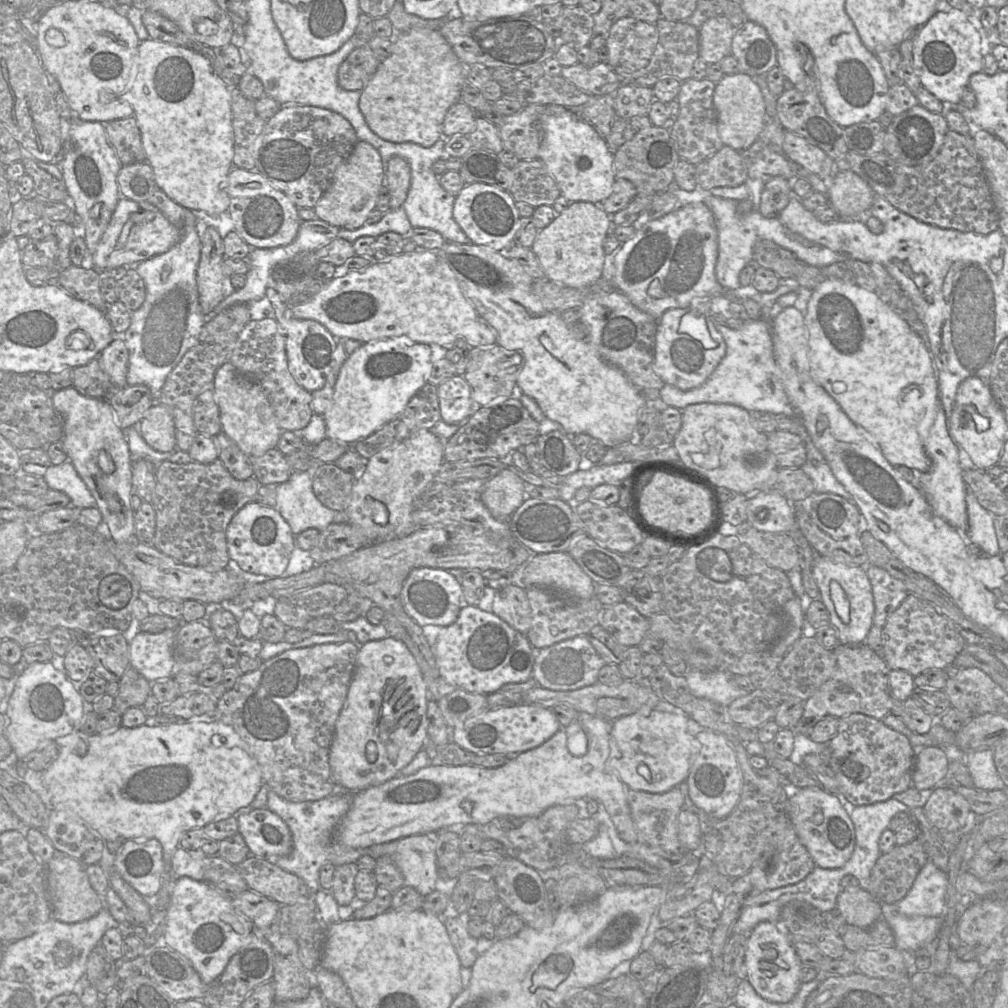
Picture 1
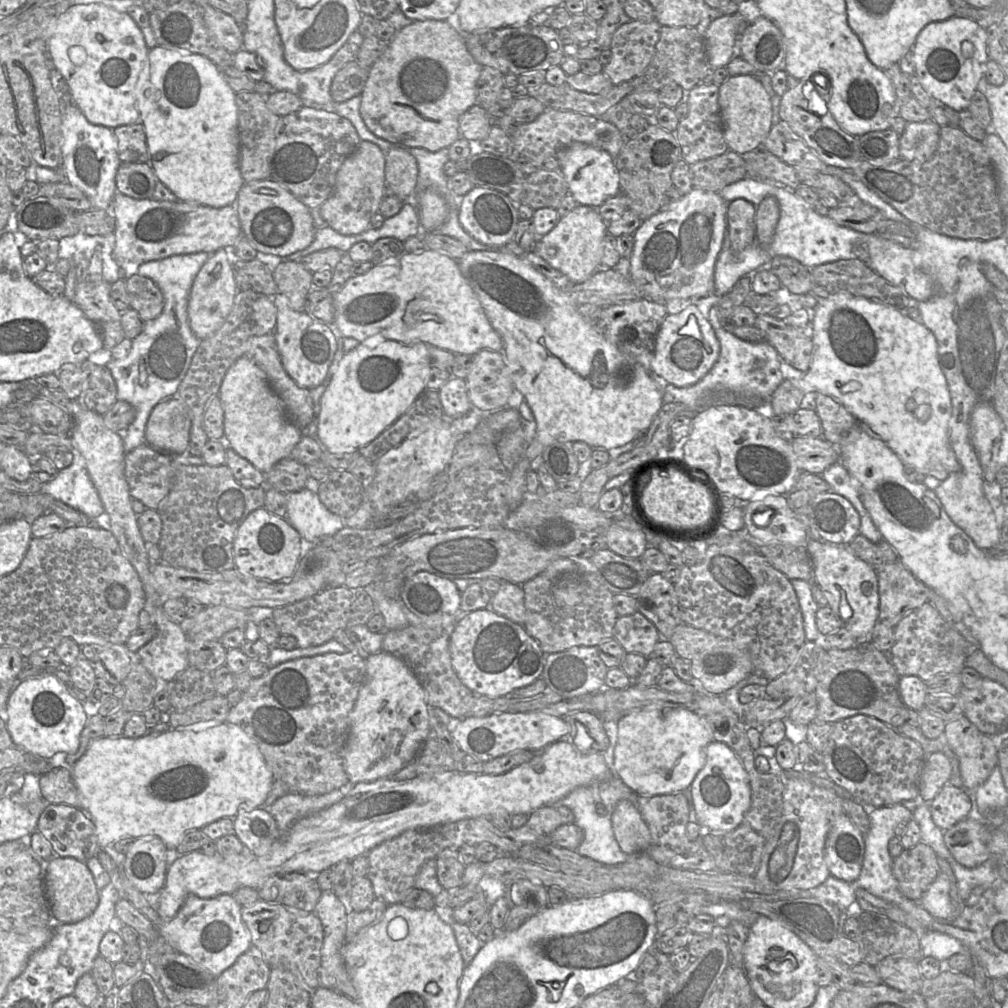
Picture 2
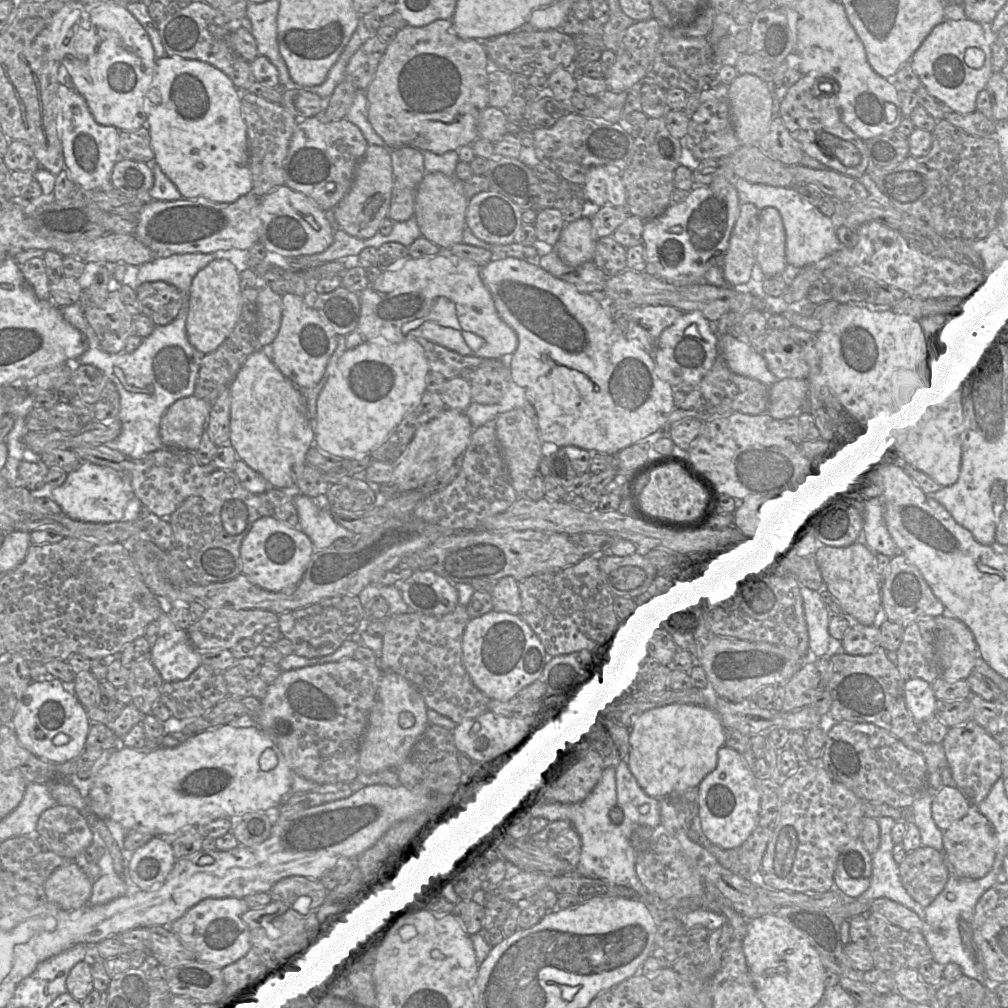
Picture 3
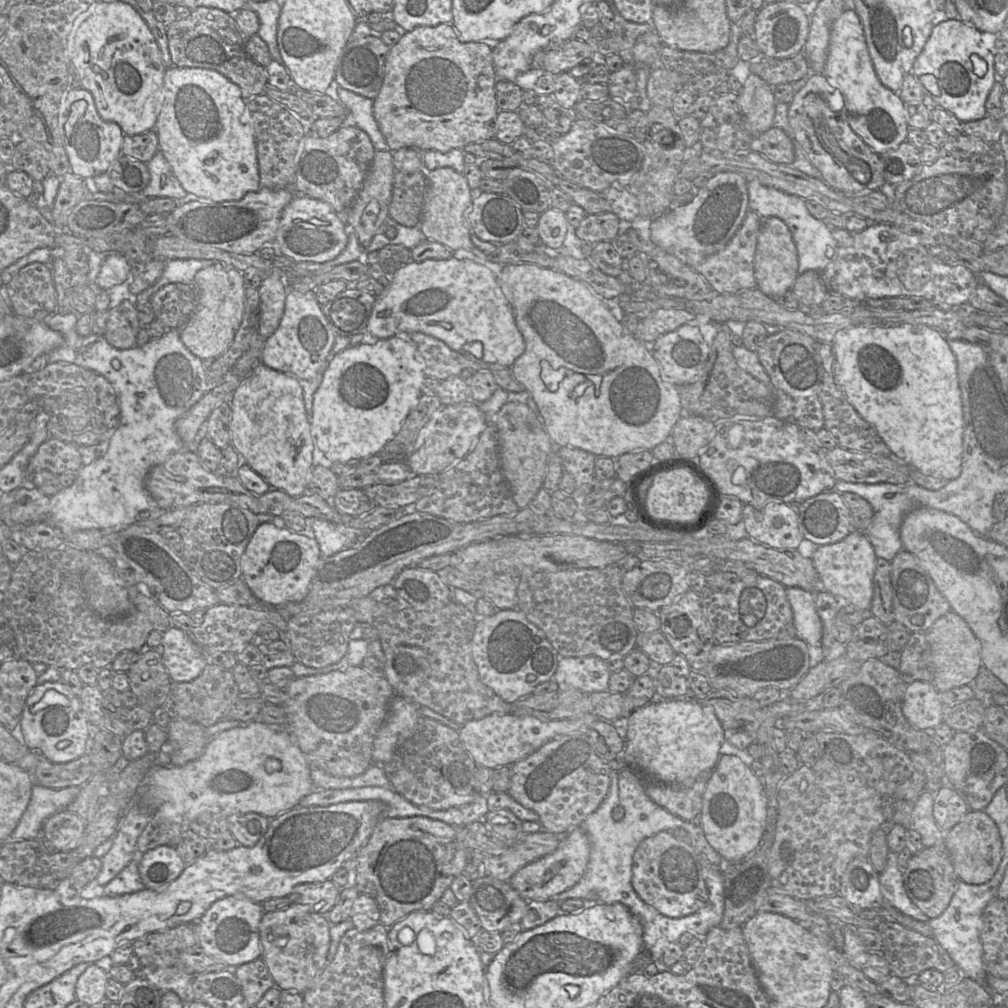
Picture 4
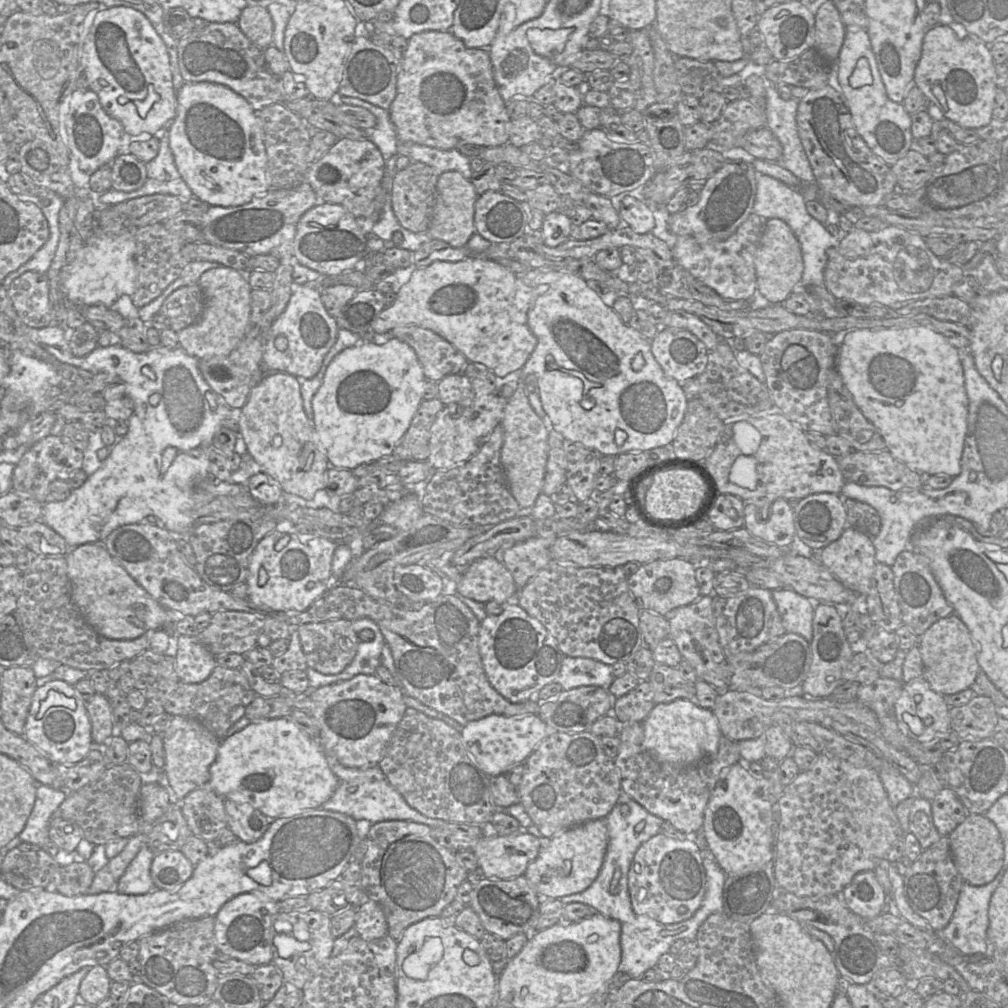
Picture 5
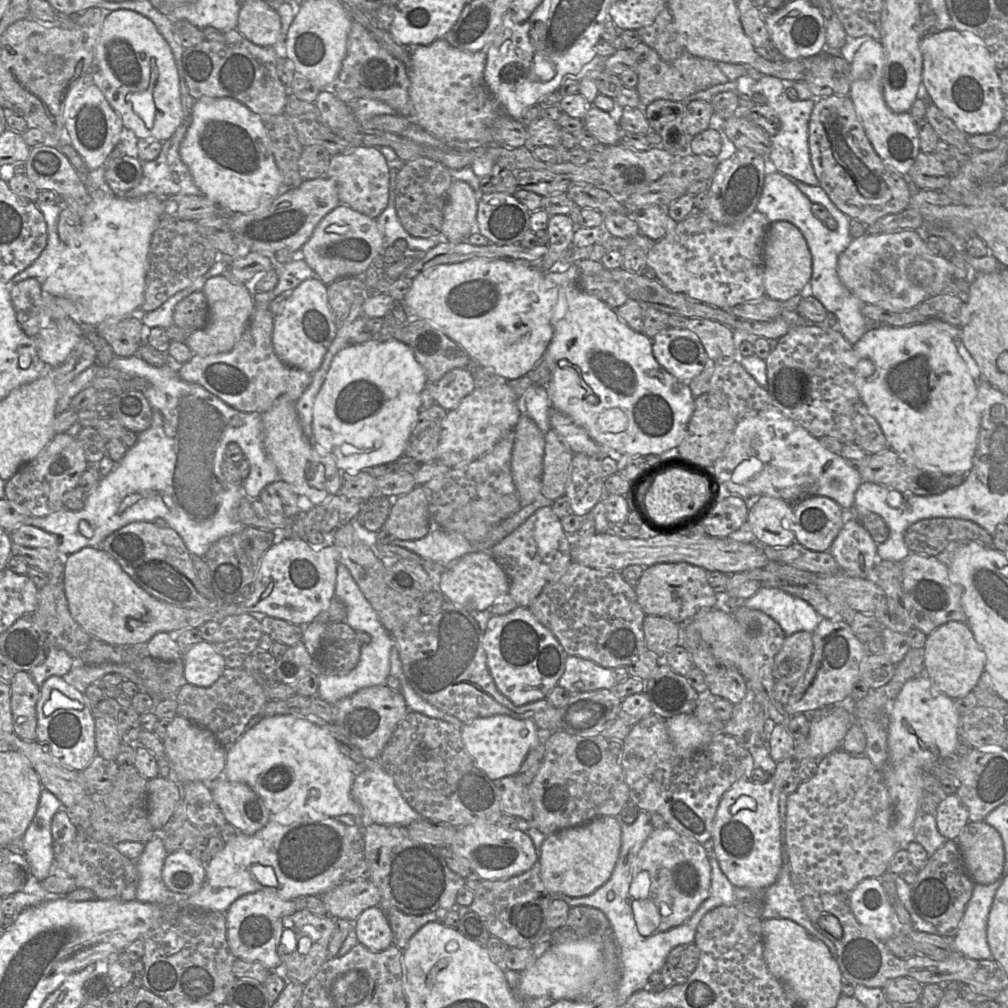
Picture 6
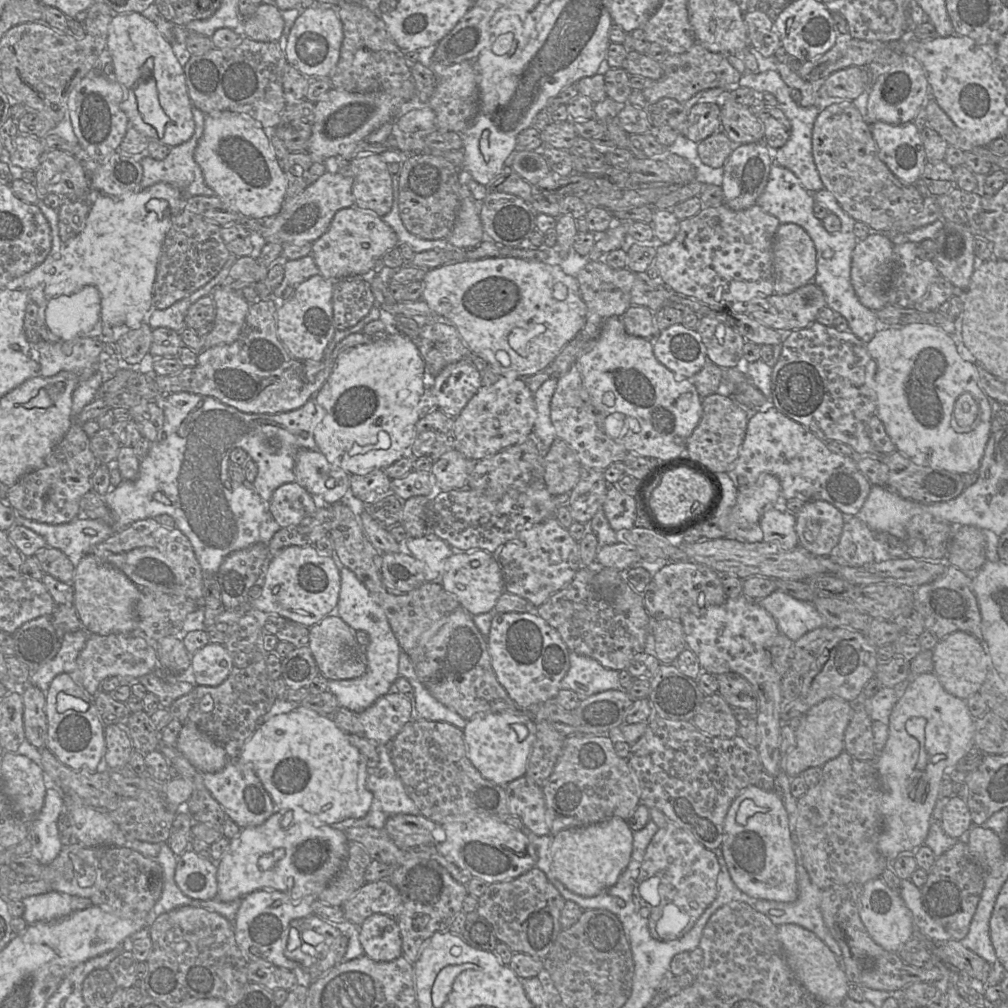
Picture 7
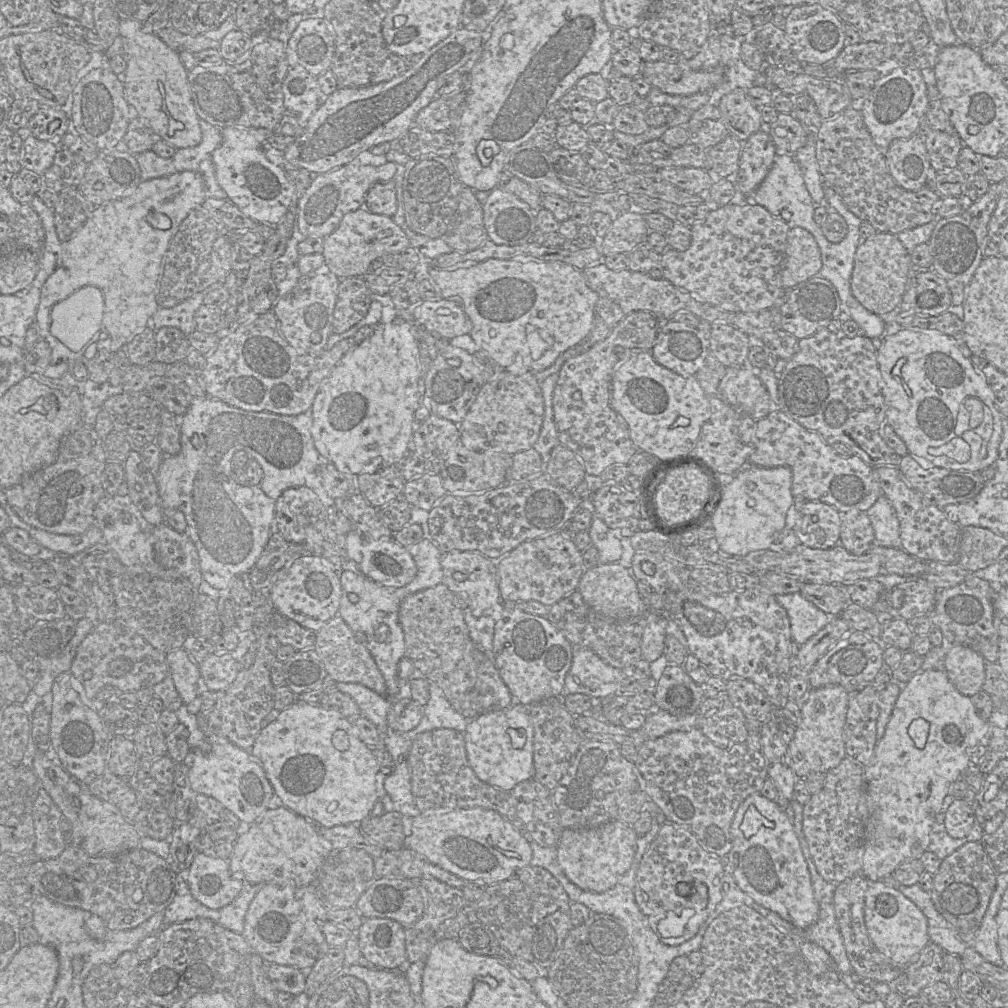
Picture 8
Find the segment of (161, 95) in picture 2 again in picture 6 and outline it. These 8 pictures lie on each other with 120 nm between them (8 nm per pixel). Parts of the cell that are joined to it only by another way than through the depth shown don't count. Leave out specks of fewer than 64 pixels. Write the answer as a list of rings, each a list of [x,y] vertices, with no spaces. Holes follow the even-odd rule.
[[[202,97],[195,100],[192,122],[180,143],[179,152],[203,195],[229,212],[249,213],[257,209],[263,200],[274,198],[282,191],[283,177],[276,165],[264,121],[236,99]]]

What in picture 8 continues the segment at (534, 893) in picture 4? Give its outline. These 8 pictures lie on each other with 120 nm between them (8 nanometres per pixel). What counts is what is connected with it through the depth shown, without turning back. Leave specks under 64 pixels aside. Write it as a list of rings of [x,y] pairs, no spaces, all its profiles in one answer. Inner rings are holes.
[[[618,820],[594,828],[565,828],[556,845],[559,866],[579,888],[590,892],[605,892],[630,868],[637,850],[638,837],[631,825]]]

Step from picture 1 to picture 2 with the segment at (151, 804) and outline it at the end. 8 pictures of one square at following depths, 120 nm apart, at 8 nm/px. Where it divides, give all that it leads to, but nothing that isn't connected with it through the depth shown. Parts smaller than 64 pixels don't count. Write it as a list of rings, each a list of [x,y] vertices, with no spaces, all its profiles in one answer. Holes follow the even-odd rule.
[[[223,721],[214,727],[205,728],[201,732],[193,731],[167,731],[157,735],[146,734],[139,738],[128,738],[123,735],[119,737],[102,737],[93,740],[83,755],[76,761],[72,769],[74,783],[82,797],[82,808],[92,819],[96,827],[96,835],[100,849],[111,848],[113,843],[122,837],[134,838],[160,838],[169,850],[176,847],[184,836],[192,830],[201,830],[204,826],[222,818],[234,818],[241,810],[253,810],[262,807],[271,790],[274,776],[267,766],[265,759],[256,743],[246,732],[236,724]]]

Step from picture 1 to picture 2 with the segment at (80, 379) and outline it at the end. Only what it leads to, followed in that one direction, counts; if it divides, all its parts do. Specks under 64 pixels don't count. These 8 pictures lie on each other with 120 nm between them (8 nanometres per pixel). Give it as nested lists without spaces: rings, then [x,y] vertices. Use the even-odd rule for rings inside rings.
[[[93,365],[78,399],[88,410],[104,416],[117,401],[115,380],[105,365]]]

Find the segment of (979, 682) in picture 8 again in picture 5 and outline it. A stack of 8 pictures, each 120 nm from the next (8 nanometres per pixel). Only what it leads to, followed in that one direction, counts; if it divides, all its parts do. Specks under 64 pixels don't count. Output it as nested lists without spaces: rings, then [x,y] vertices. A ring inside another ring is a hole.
[[[953,613],[941,618],[920,636],[919,648],[924,664],[924,678],[936,693],[943,696],[959,693],[972,686],[980,666],[978,664],[978,646],[967,626]]]

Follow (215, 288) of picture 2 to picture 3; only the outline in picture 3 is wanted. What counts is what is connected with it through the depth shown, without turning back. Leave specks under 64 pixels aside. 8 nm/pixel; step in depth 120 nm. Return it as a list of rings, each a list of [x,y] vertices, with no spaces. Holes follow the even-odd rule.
[[[216,259],[194,277],[189,292],[189,313],[186,322],[187,337],[198,351],[208,354],[217,349],[231,334],[242,310],[240,274],[227,259]]]

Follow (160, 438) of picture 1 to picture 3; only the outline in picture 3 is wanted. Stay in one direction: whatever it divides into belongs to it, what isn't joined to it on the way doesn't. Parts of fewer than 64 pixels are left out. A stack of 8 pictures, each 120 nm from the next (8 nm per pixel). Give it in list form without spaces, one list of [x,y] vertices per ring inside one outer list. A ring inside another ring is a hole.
[[[194,395],[178,399],[164,412],[160,437],[164,448],[195,451],[207,429],[212,403]]]

